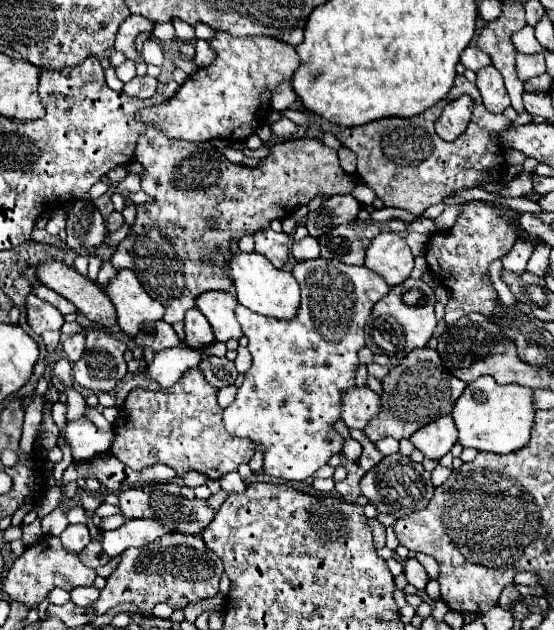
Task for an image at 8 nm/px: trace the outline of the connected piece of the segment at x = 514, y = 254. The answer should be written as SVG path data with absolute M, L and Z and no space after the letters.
M515 226L515 234L517 234L517 240L515 240L515 246L511 248L509 254L505 254L501 258L503 262L503 268L513 272L513 274L523 274L525 268L527 268L527 262L533 254L533 246L531 242L523 242L523 228L521 226Z

